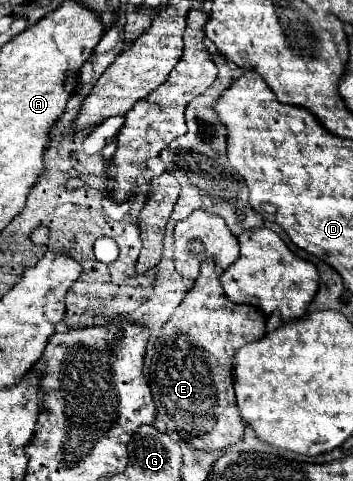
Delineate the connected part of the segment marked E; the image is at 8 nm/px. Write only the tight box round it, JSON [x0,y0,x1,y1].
[147,260,265,450]

